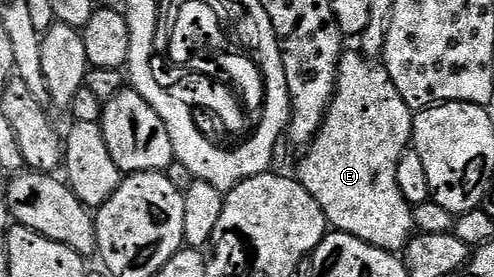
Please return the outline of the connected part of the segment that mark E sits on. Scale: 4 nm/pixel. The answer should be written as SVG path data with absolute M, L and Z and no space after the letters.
M347 50L342 56L334 99L318 135L305 148L303 155L306 156L298 163L296 178L312 197L316 197L316 205L320 205L333 230L348 233L373 247L398 253L416 231L414 208L404 201L404 193L400 193L400 185L396 185L396 165L400 165L400 157L411 146L414 137L415 112L410 110L404 97L396 93L396 85L392 85L392 77L388 77L385 66L354 51Z

